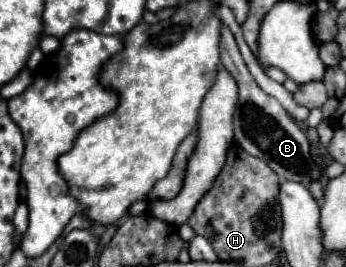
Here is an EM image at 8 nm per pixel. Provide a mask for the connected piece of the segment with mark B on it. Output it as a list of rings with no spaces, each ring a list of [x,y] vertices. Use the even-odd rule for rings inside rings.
[[[222,33],[222,45],[220,45],[220,55],[222,55],[222,65],[224,69],[236,79],[238,83],[238,107],[234,113],[234,139],[236,143],[246,149],[246,153],[266,161],[280,179],[284,181],[296,181],[302,185],[310,185],[312,181],[320,181],[322,179],[322,167],[318,167],[310,155],[310,141],[306,137],[306,133],[300,129],[300,125],[284,111],[284,107],[270,95],[266,95],[258,83],[254,81],[254,77],[250,75],[250,71],[244,65],[244,59],[238,51],[238,45],[234,41],[234,35]]]

